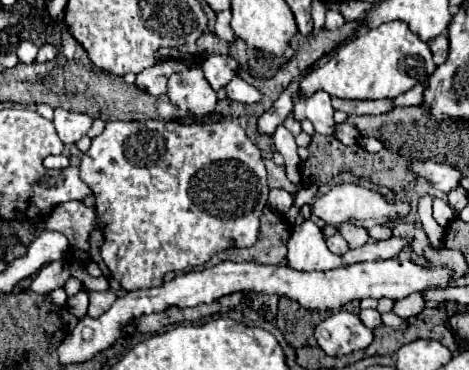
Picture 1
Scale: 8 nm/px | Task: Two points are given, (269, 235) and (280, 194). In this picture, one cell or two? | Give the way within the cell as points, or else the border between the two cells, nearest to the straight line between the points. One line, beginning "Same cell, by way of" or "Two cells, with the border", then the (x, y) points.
Two cells, with the border (266, 206), (274, 210), (276, 214), (281, 214), (285, 216)

